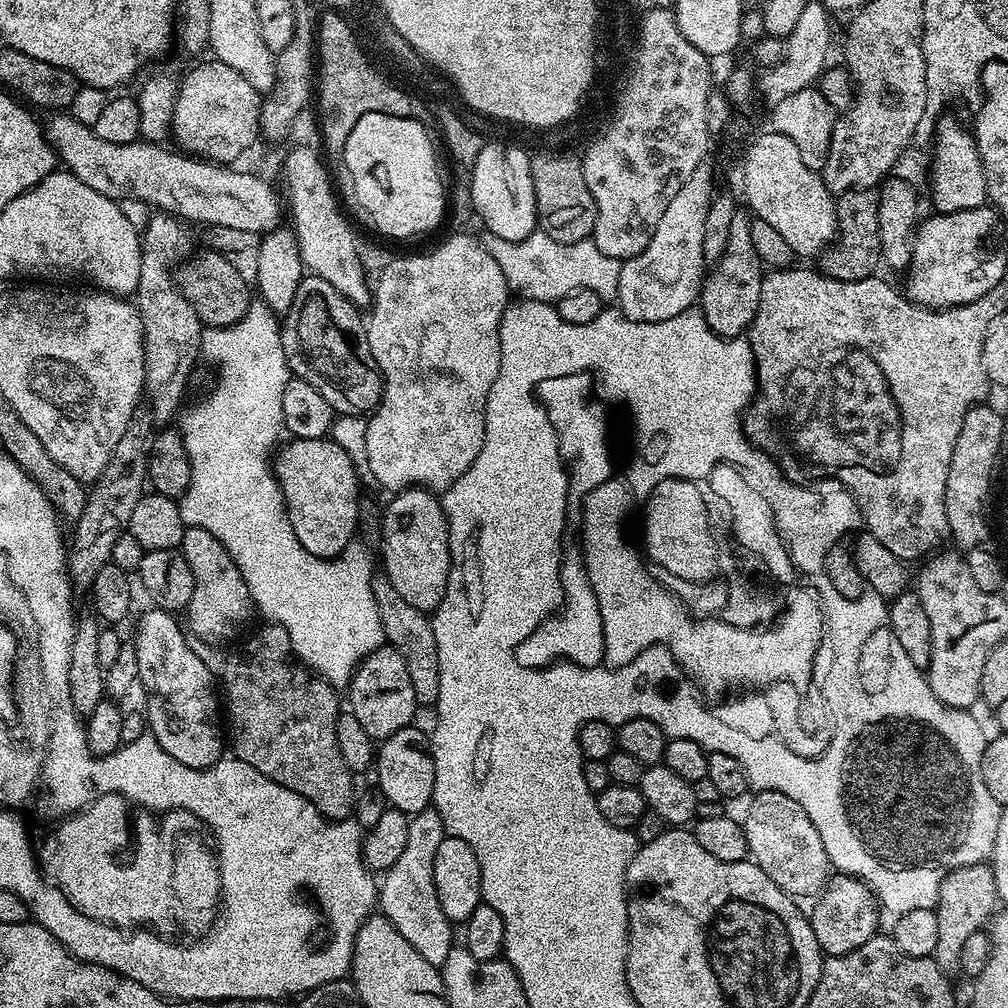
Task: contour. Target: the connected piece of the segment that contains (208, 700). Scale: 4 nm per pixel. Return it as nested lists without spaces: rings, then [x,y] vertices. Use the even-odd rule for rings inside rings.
[[[161,611],[160,628],[154,621],[144,624],[144,640],[152,644],[160,632],[160,648],[137,647],[137,670],[139,683],[152,691],[148,700],[146,720],[151,735],[155,736],[162,750],[170,758],[178,758],[191,768],[208,768],[222,759],[226,752],[226,740],[222,735],[222,720],[216,717],[218,688],[212,685],[214,674],[202,666],[202,658],[194,654],[188,645],[188,636],[175,615]]]

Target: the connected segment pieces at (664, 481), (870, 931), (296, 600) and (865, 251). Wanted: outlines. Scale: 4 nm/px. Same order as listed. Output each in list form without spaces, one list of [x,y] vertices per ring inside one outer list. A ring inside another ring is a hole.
[[[716,456],[712,460],[712,468],[708,472],[700,472],[700,476],[680,476],[680,472],[668,472],[668,476],[656,476],[648,488],[638,488],[638,516],[640,512],[640,544],[638,540],[638,551],[642,570],[644,571],[644,581],[660,588],[664,596],[672,596],[676,604],[680,604],[680,609],[684,611],[687,620],[692,620],[692,624],[712,624],[714,622],[726,622],[728,616],[728,600],[732,600],[732,592],[740,588],[740,592],[748,592],[748,596],[753,598],[764,598],[764,604],[768,604],[768,612],[771,616],[764,616],[764,624],[760,620],[752,620],[752,630],[767,626],[771,632],[776,632],[780,628],[780,620],[788,616],[788,596],[792,592],[804,592],[804,596],[812,596],[812,604],[816,604],[816,612],[820,612],[820,636],[816,636],[816,648],[812,648],[812,660],[820,660],[820,648],[824,648],[824,632],[828,632],[828,612],[824,612],[824,596],[820,596],[820,588],[816,588],[816,580],[796,564],[796,556],[792,556],[792,544],[784,540],[784,528],[780,528],[780,520],[776,520],[776,508],[768,504],[768,496],[744,476],[744,468],[736,468],[728,456]],[[716,468],[732,468],[760,500],[764,500],[764,508],[768,508],[768,520],[772,520],[772,532],[776,532],[776,540],[780,540],[780,548],[784,548],[784,556],[788,556],[788,564],[792,564],[792,580],[780,580],[776,572],[772,572],[772,564],[756,552],[756,548],[748,548],[744,540],[740,540],[740,532],[736,532],[736,520],[732,520],[732,508],[728,508],[728,500],[712,488],[712,476],[716,476]]]
[[[843,874],[833,875],[824,884],[822,891],[815,897],[815,900],[816,905],[813,906],[812,912],[810,911],[810,919],[814,938],[818,938],[821,953],[828,956],[841,956],[858,946],[862,946],[862,942],[866,942],[870,937],[877,935],[876,923],[879,922],[881,913],[878,911],[876,898],[872,895],[872,891],[856,877]]]
[[[252,302],[246,310],[245,316],[236,324],[227,325],[224,328],[205,327],[204,337],[200,339],[200,356],[203,359],[208,359],[216,367],[216,389],[205,400],[198,401],[193,406],[192,412],[186,413],[187,411],[185,411],[179,417],[179,420],[181,419],[180,424],[178,420],[178,431],[184,439],[184,449],[188,455],[189,462],[188,488],[185,489],[178,500],[182,522],[189,528],[210,530],[210,534],[214,534],[214,538],[218,538],[218,542],[222,542],[222,546],[226,546],[230,558],[234,558],[234,562],[250,590],[255,611],[259,615],[261,612],[265,621],[281,624],[284,627],[286,634],[290,634],[292,650],[296,653],[297,660],[311,668],[316,675],[323,676],[333,688],[337,690],[347,689],[348,681],[352,679],[352,674],[356,671],[356,665],[385,643],[382,622],[378,618],[378,606],[374,602],[374,590],[372,589],[372,577],[374,575],[372,552],[360,541],[360,538],[354,538],[344,547],[343,553],[339,558],[323,560],[314,554],[310,554],[310,550],[306,550],[302,546],[302,542],[298,542],[298,538],[292,529],[292,524],[288,520],[288,507],[284,504],[284,495],[280,489],[280,483],[277,482],[274,475],[273,464],[274,449],[277,447],[276,439],[279,438],[280,432],[282,436],[282,429],[284,428],[282,390],[286,390],[290,379],[286,354],[284,353],[282,338],[280,337],[280,324],[278,323],[277,313],[271,312],[262,302]]]
[[[851,188],[835,197],[836,238],[818,257],[819,271],[835,280],[854,282],[877,275],[881,267],[880,239],[878,238],[878,195],[871,188]]]

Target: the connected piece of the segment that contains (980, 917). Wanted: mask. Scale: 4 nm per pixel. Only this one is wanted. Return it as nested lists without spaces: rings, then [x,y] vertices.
[[[987,863],[971,864],[945,872],[944,880],[940,883],[940,889],[937,892],[934,909],[938,922],[938,942],[934,959],[937,966],[945,973],[952,974],[952,971],[960,968],[960,954],[966,938],[981,931],[986,917],[997,907],[997,904],[992,869]]]

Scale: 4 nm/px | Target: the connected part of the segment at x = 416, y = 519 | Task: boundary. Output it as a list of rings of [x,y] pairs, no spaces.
[[[406,488],[391,497],[392,501],[384,508],[384,568],[383,575],[419,612],[428,614],[442,602],[448,585],[448,571],[452,568],[452,555],[448,549],[448,519],[444,505],[437,493],[426,488]]]

